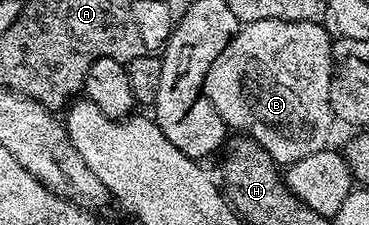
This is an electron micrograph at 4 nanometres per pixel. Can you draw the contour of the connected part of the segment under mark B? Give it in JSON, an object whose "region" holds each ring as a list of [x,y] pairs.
{"region":[[[312,20],[243,23],[206,75],[205,99],[210,99],[209,107],[218,111],[227,129],[252,137],[282,166],[328,144],[334,45],[322,26]]]}

